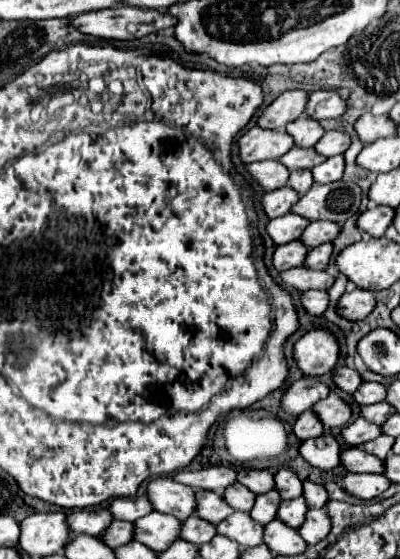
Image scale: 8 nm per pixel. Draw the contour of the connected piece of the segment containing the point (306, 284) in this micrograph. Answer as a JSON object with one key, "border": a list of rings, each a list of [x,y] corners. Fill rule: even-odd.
{"border":[[[291,268],[287,272],[281,274],[281,278],[297,288],[299,292],[305,292],[305,290],[311,290],[311,288],[317,288],[317,290],[329,290],[335,282],[335,276],[327,274],[325,270],[311,270],[311,268]]]}

